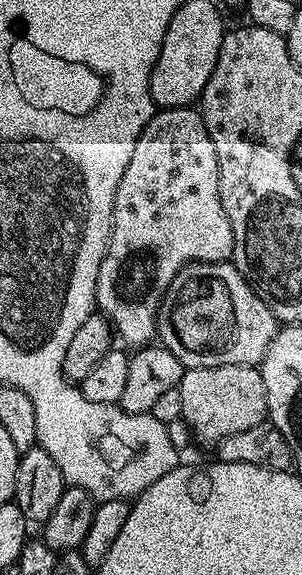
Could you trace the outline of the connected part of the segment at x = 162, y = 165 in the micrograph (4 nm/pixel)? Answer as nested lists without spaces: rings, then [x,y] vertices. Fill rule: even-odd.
[[[194,107],[181,109],[162,109],[155,112],[150,122],[144,127],[140,139],[136,139],[136,148],[132,151],[132,159],[128,159],[128,167],[124,167],[124,175],[120,179],[120,187],[116,187],[114,200],[114,218],[110,224],[110,242],[106,248],[104,259],[100,263],[100,275],[96,275],[96,299],[94,300],[97,312],[110,322],[113,332],[123,346],[145,347],[155,340],[158,328],[158,308],[162,302],[164,291],[172,283],[172,279],[185,265],[194,261],[230,261],[234,255],[234,227],[220,203],[218,194],[218,160],[216,147],[212,147],[212,139],[208,135],[208,127],[204,127],[201,112]]]

